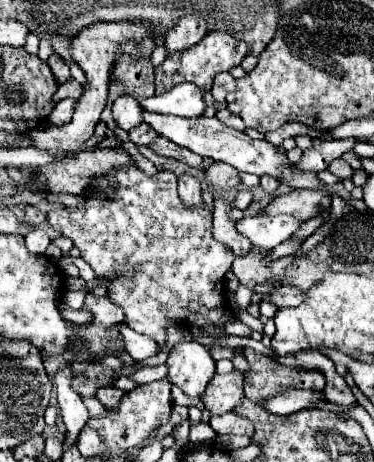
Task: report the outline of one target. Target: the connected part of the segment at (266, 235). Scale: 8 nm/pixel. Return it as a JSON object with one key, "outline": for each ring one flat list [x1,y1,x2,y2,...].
{"outline":[[296,220,296,224,236,224,238,232,250,238,252,246,266,250,272,250,280,242,290,240,300,230,300,226,300,220]]}

